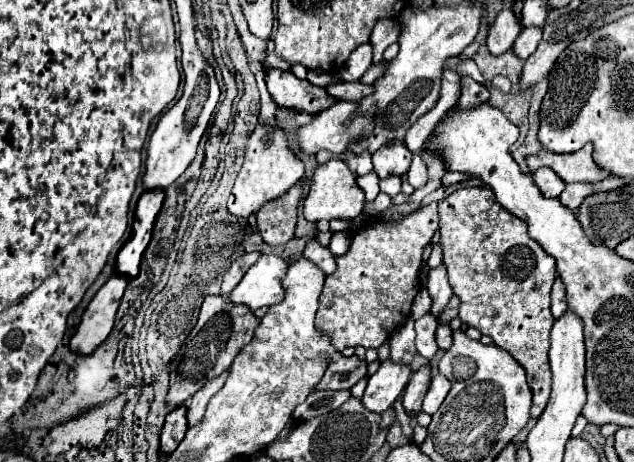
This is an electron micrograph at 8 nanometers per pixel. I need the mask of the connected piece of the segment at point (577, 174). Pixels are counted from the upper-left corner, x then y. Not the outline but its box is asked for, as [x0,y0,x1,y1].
[526,143,608,183]

